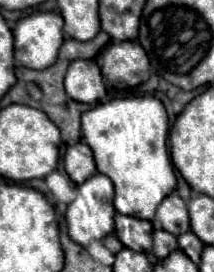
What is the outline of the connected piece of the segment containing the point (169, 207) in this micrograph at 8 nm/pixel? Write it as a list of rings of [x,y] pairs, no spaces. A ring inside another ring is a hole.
[[[177,192],[169,194],[157,208],[157,220],[161,222],[163,230],[179,236],[183,232],[189,232],[189,216],[187,216],[187,206],[179,198]]]

